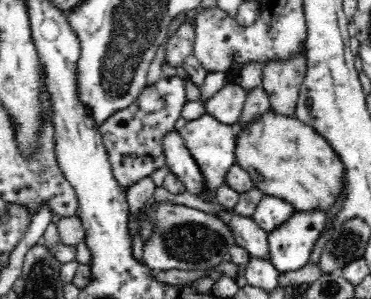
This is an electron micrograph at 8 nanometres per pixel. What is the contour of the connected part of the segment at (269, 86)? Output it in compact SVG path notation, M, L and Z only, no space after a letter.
M305 46L294 55L290 55L288 59L270 59L263 64L263 90L269 95L271 108L276 113L281 113L286 116L294 116L298 101L298 95L301 83L307 72L307 52Z

